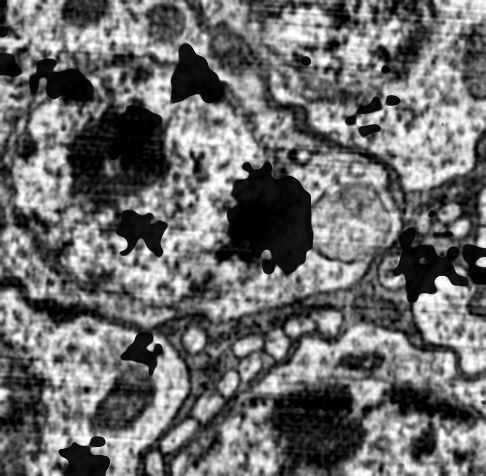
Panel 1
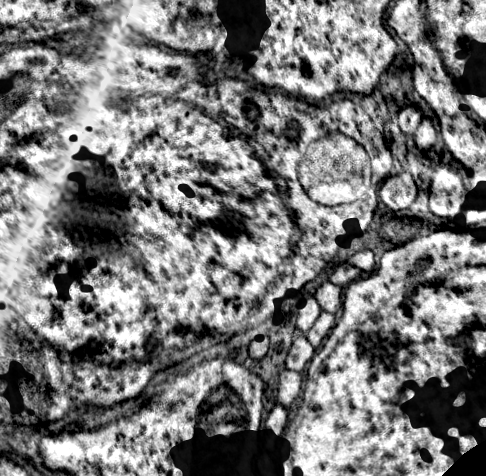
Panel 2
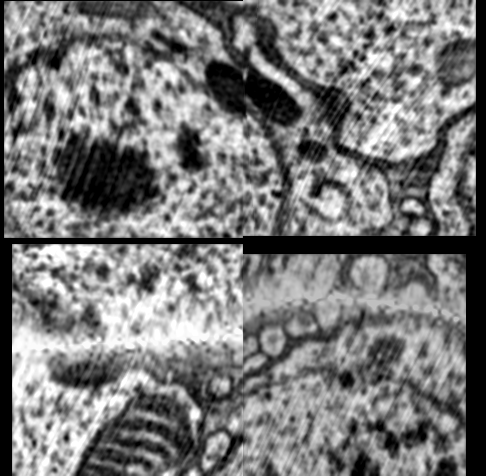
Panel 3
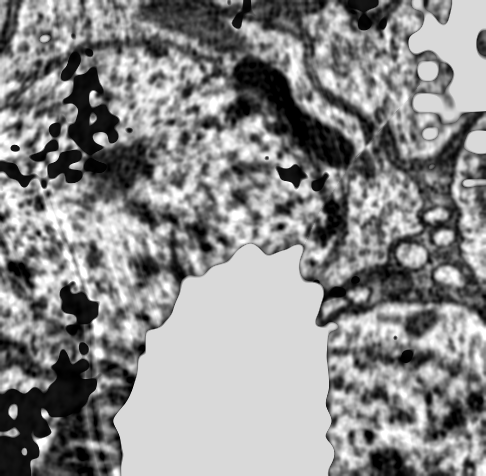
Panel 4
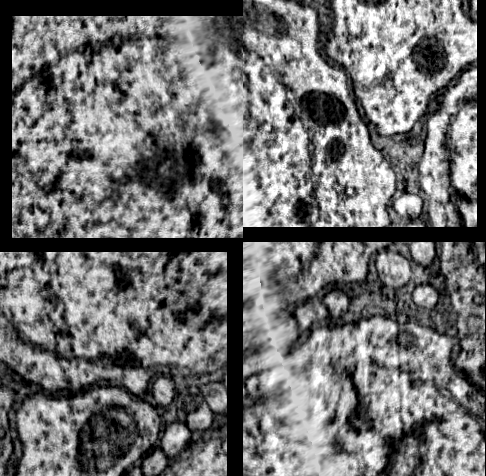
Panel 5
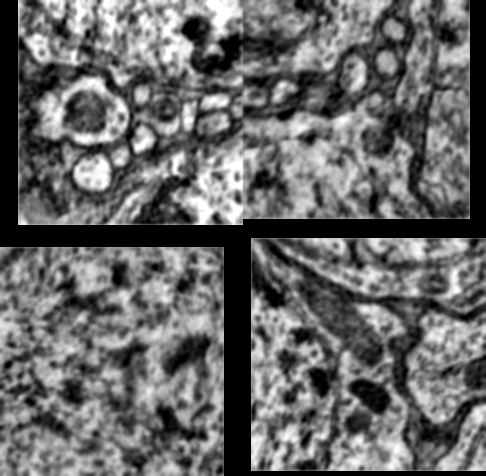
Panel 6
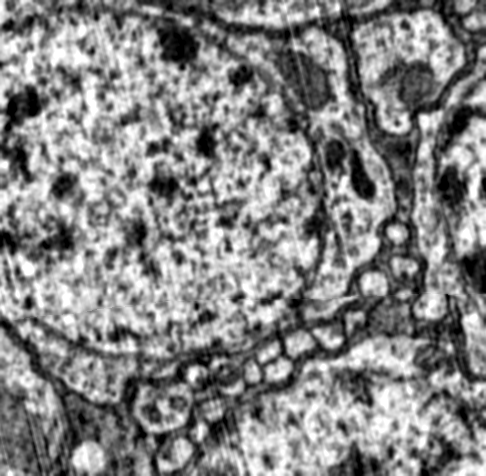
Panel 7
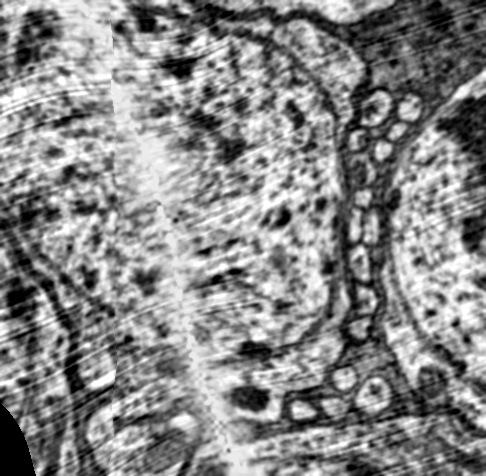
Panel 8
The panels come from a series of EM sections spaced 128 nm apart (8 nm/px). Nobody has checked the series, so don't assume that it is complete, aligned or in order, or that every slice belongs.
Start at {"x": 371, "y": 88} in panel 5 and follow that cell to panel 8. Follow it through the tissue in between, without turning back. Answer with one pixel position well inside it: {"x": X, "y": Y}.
{"x": 134, "y": 464}

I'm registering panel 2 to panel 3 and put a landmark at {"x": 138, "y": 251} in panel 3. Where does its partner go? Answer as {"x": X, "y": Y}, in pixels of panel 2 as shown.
{"x": 148, "y": 257}

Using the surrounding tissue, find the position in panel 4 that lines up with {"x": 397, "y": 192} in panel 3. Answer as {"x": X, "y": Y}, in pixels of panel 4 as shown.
{"x": 429, "y": 201}

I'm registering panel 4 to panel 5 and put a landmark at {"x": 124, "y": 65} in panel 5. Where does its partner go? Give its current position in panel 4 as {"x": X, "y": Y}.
{"x": 118, "y": 60}

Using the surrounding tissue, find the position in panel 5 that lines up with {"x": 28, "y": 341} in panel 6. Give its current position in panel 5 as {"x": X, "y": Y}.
{"x": 45, "y": 166}

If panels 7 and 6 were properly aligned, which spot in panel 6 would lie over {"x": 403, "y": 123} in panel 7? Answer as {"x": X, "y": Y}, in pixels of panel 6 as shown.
{"x": 443, "y": 409}

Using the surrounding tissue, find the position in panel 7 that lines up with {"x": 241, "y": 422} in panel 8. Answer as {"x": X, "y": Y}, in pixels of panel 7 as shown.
{"x": 389, "y": 180}

